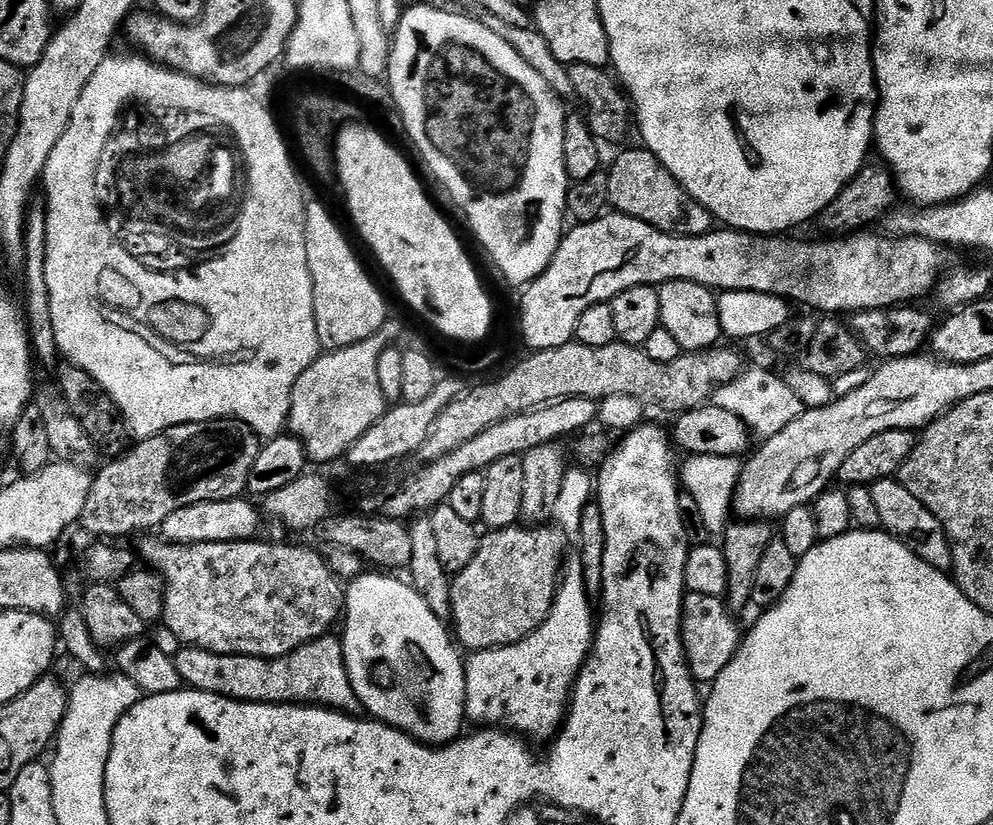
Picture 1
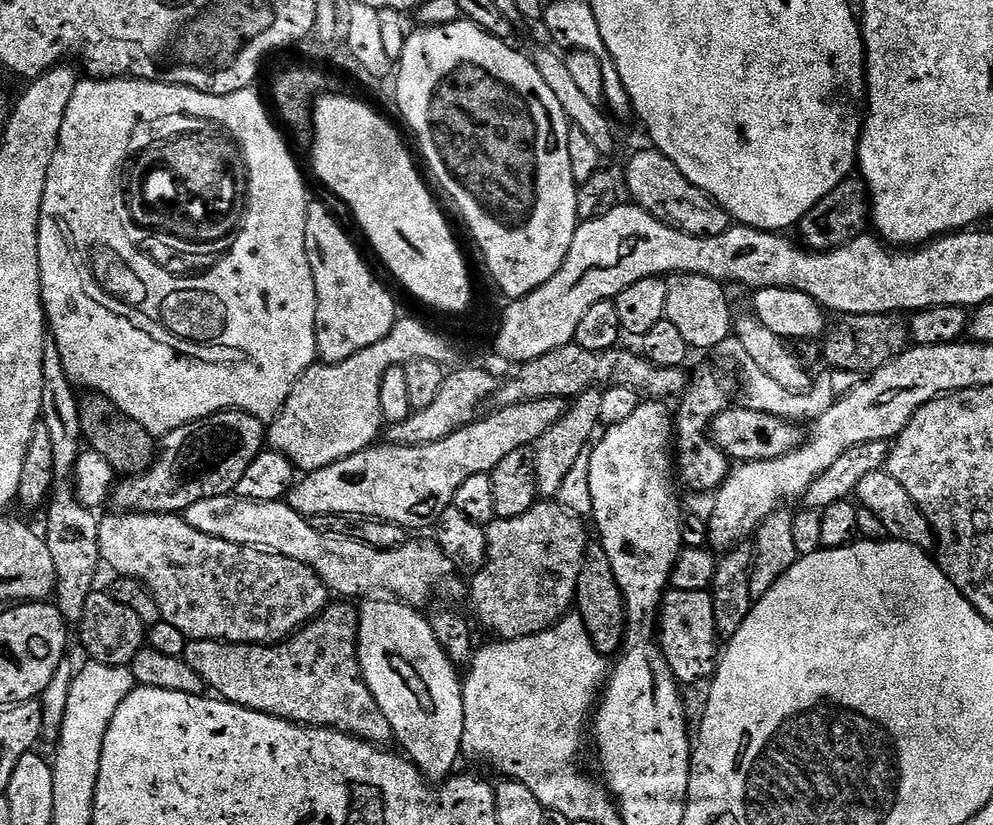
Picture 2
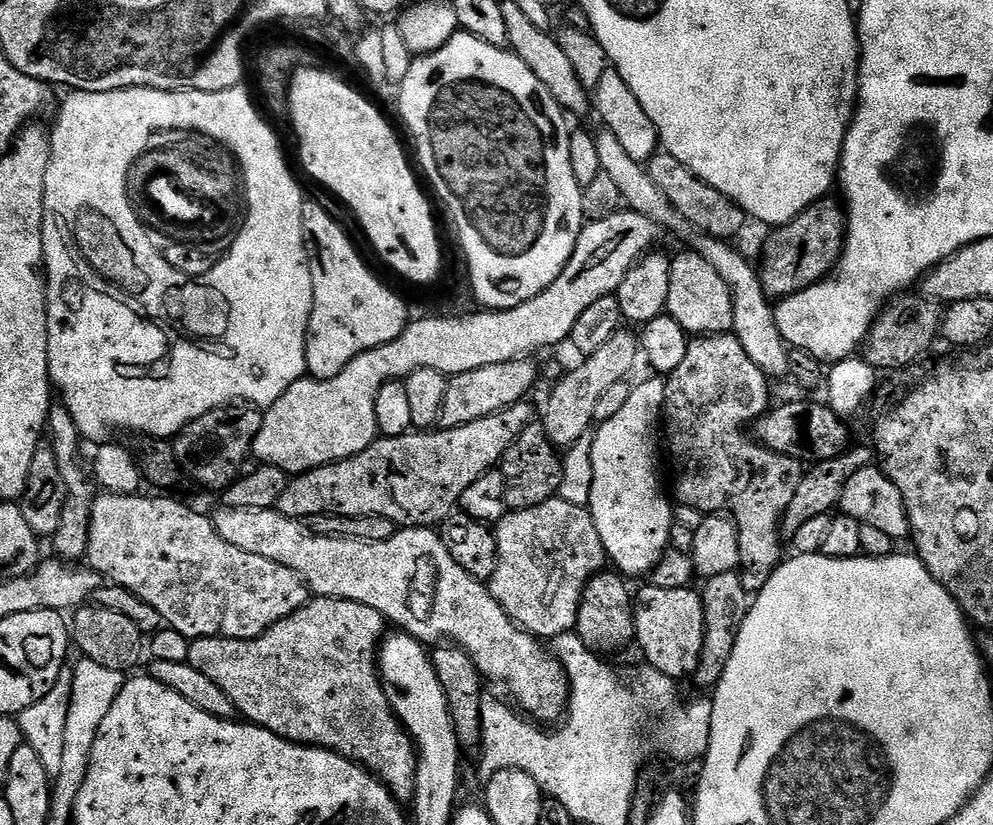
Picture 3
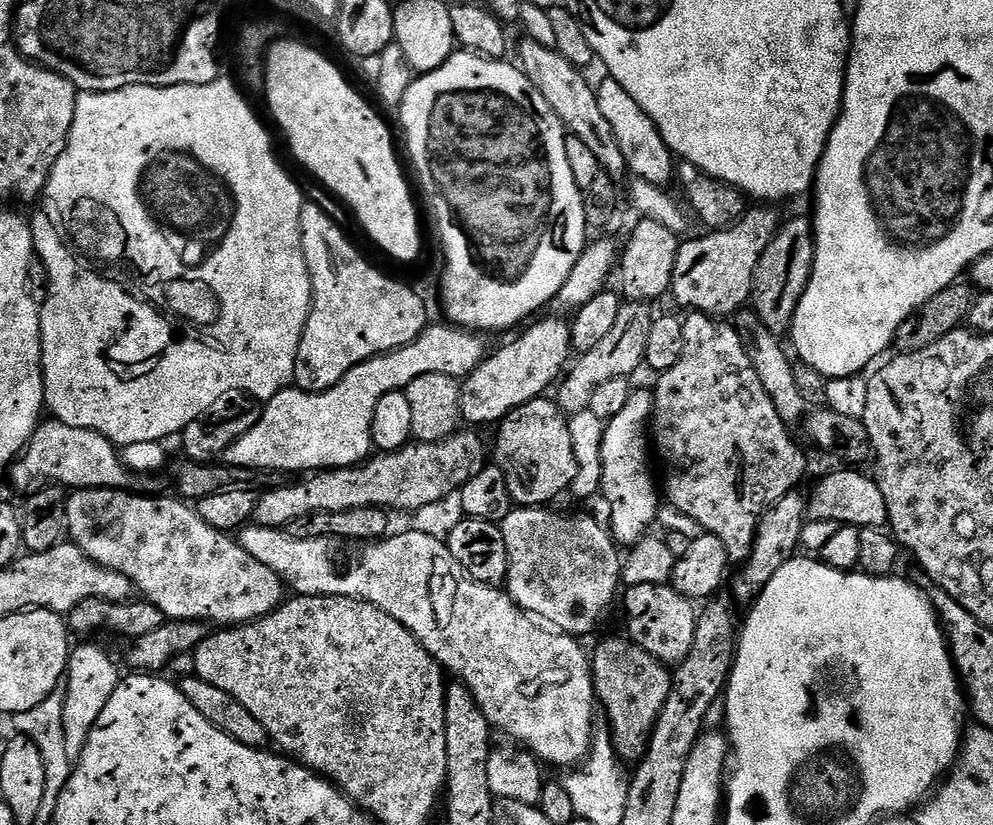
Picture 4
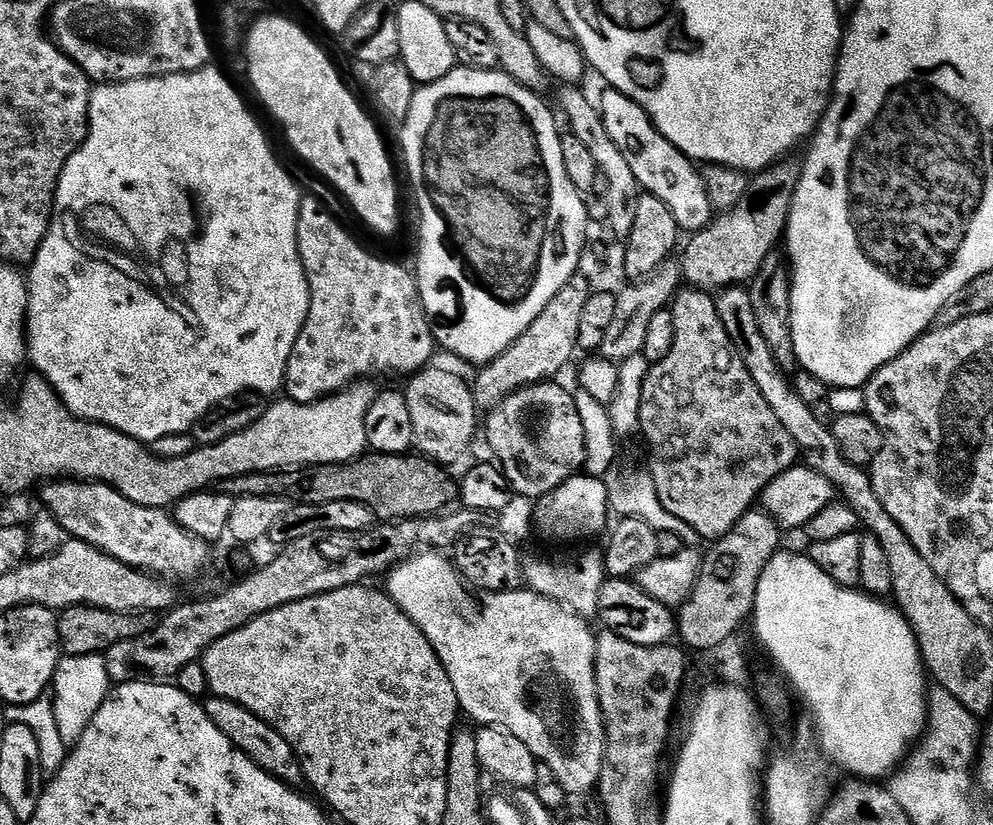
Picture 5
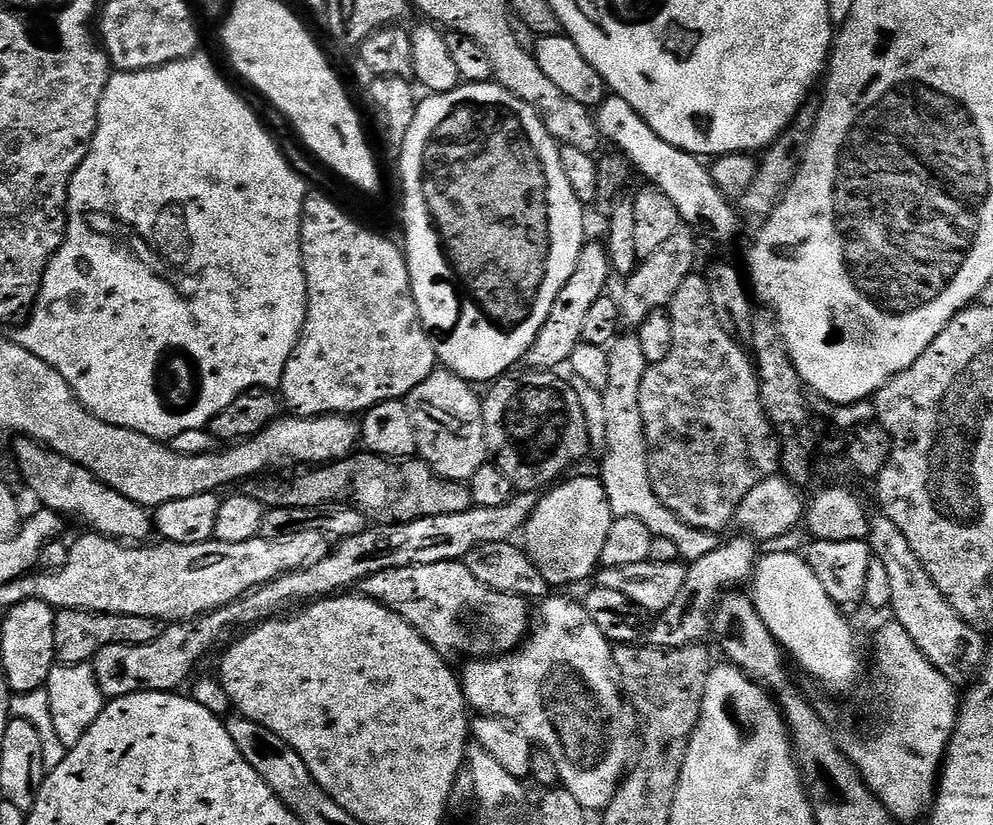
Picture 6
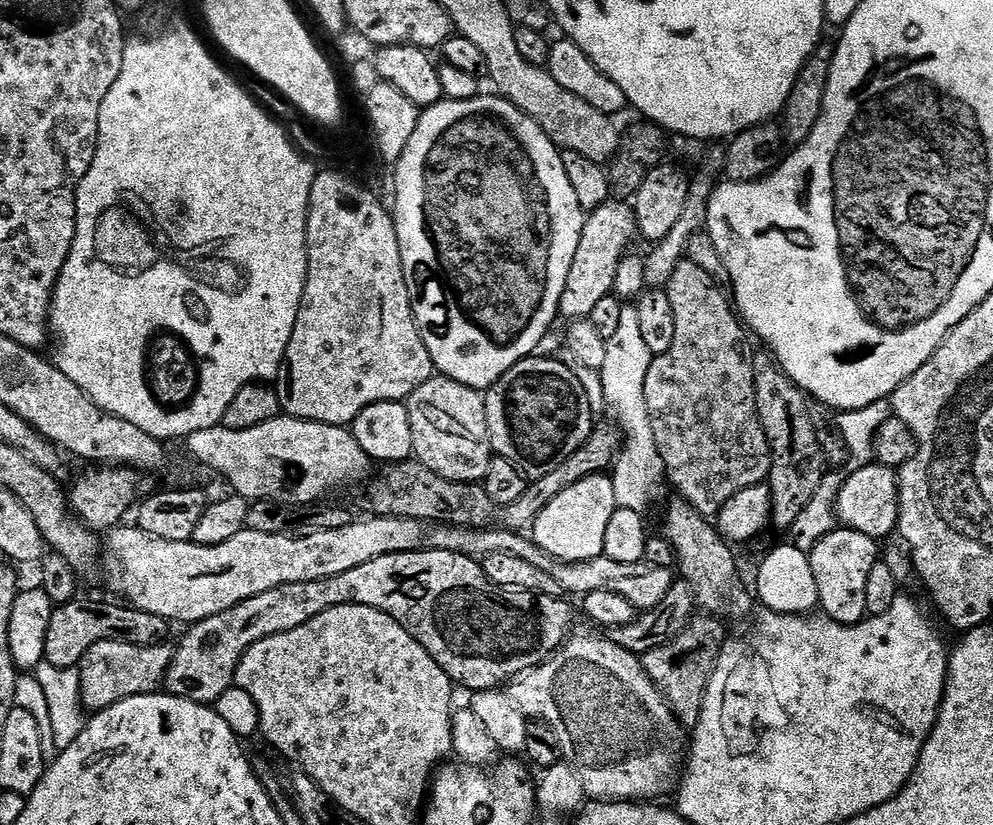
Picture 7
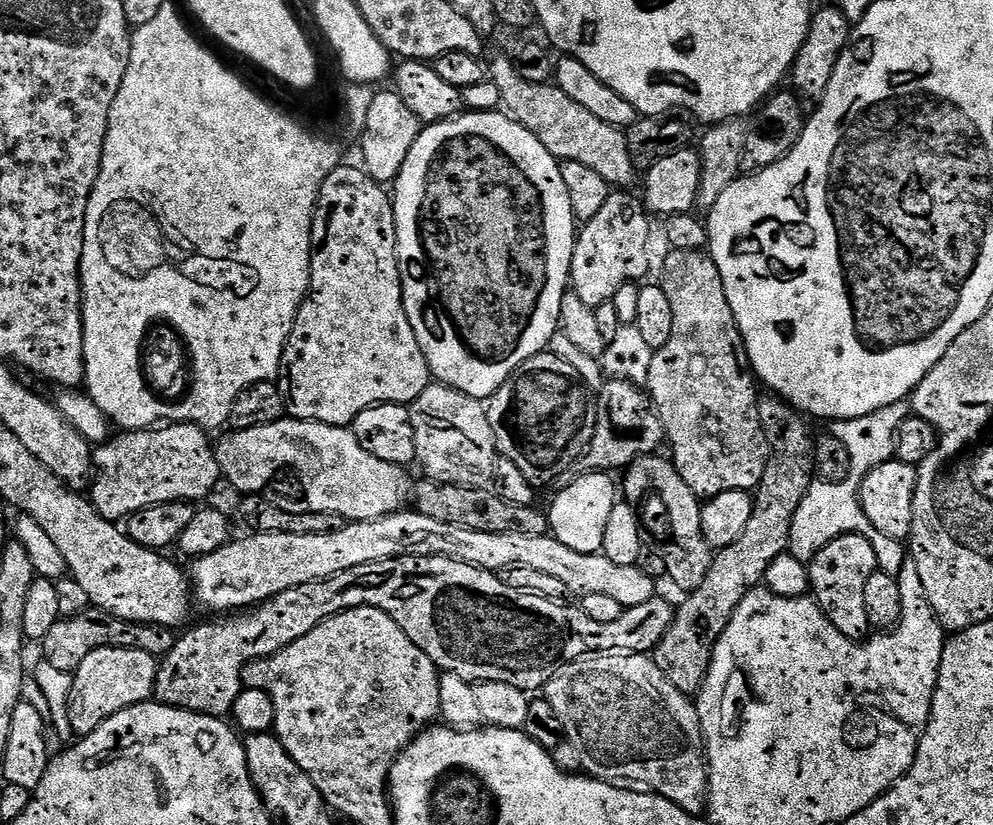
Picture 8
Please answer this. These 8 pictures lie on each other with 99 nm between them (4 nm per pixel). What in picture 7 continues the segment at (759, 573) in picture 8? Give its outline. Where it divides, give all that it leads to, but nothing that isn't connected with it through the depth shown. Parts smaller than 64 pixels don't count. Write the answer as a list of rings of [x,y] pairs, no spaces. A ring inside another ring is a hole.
[[[767,350],[757,351],[754,355],[754,402],[772,455],[770,474],[766,481],[772,495],[771,527],[787,533],[794,526],[798,514],[802,514],[802,510],[806,510],[810,498],[814,498],[818,486],[825,483],[826,476],[824,476],[824,472],[826,473],[826,465],[822,447],[818,444],[818,437],[811,421],[810,410],[808,409],[809,397],[780,369],[780,364],[776,361],[775,356]],[[697,615],[688,623],[686,630],[678,634],[678,638],[657,648],[655,652],[645,652],[642,656],[645,674],[656,683],[656,687],[672,707],[672,713],[688,730],[695,729],[700,720],[712,671],[716,669],[720,652],[726,643],[724,628],[719,622],[721,621],[715,615]]]

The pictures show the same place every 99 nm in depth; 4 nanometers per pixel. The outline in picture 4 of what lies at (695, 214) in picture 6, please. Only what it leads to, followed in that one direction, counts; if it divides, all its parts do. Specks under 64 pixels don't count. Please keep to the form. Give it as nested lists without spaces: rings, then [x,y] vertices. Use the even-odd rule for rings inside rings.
[[[604,78],[598,84],[596,97],[602,115],[614,130],[614,138],[618,138],[618,146],[622,146],[622,158],[626,158],[628,172],[635,179],[659,186],[673,183],[674,153],[656,129],[656,124],[644,113],[642,106],[638,106],[638,102],[634,102],[634,98],[630,98],[630,94],[626,94],[626,90],[622,90],[622,86],[618,86],[618,82],[611,78]]]

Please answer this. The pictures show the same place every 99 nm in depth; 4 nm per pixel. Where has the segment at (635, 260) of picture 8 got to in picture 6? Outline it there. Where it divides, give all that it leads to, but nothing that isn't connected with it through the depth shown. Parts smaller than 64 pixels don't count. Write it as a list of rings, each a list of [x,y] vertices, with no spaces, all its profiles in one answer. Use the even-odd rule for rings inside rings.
[[[585,243],[583,250],[578,254],[578,262],[574,266],[574,274],[570,274],[570,282],[562,286],[558,298],[554,298],[554,306],[550,306],[550,314],[538,330],[538,338],[530,346],[526,357],[526,364],[532,370],[556,370],[567,365],[570,354],[584,339],[582,326],[587,312],[598,302],[598,298],[606,295],[607,279],[613,272],[611,258],[607,247],[603,243]],[[561,364],[561,366],[559,365]]]

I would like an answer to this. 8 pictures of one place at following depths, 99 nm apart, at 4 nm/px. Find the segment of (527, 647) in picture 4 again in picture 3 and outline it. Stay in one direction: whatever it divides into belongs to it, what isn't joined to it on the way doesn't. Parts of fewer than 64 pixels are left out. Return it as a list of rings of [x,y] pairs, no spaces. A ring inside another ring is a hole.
[[[221,507],[219,511],[214,516],[214,523],[218,534],[222,534],[230,546],[238,546],[238,550],[246,550],[246,554],[262,554],[262,558],[270,558],[270,562],[290,566],[290,570],[304,579],[309,593],[316,596],[342,598],[362,602],[362,606],[374,606],[374,610],[378,610],[389,625],[397,624],[401,633],[413,636],[415,640],[451,641],[474,658],[474,666],[478,666],[481,677],[489,681],[497,680],[508,687],[509,694],[513,696],[511,699],[521,713],[537,722],[556,722],[563,717],[568,706],[568,675],[564,673],[559,659],[549,649],[548,653],[537,637],[531,636],[508,617],[488,591],[485,581],[475,580],[466,574],[466,570],[462,570],[462,566],[458,566],[458,562],[454,562],[454,558],[450,558],[450,550],[446,550],[439,531],[432,528],[400,528],[385,540],[347,540],[341,536],[314,534],[307,523],[283,516],[275,508],[242,510]]]

